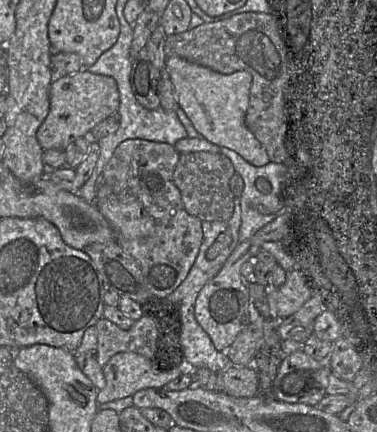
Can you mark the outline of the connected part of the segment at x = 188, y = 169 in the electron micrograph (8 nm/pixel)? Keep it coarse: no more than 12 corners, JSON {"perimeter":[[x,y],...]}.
{"perimeter":[[182,153],[173,182],[188,214],[228,221],[235,174],[220,153]]}

